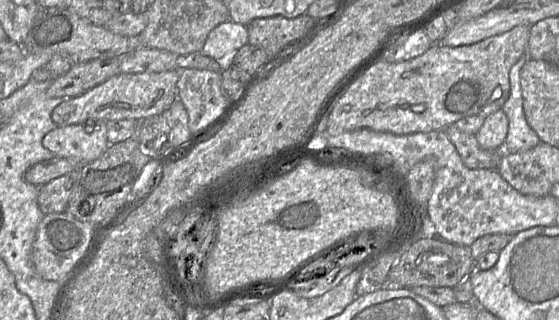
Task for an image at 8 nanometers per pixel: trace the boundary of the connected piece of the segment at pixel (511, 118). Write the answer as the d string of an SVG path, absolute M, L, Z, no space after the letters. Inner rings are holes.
M526 56L520 58L509 71L510 94L502 106L508 118L508 131L502 153L525 151L540 143L538 135L528 125L523 111L520 73L526 60Z

